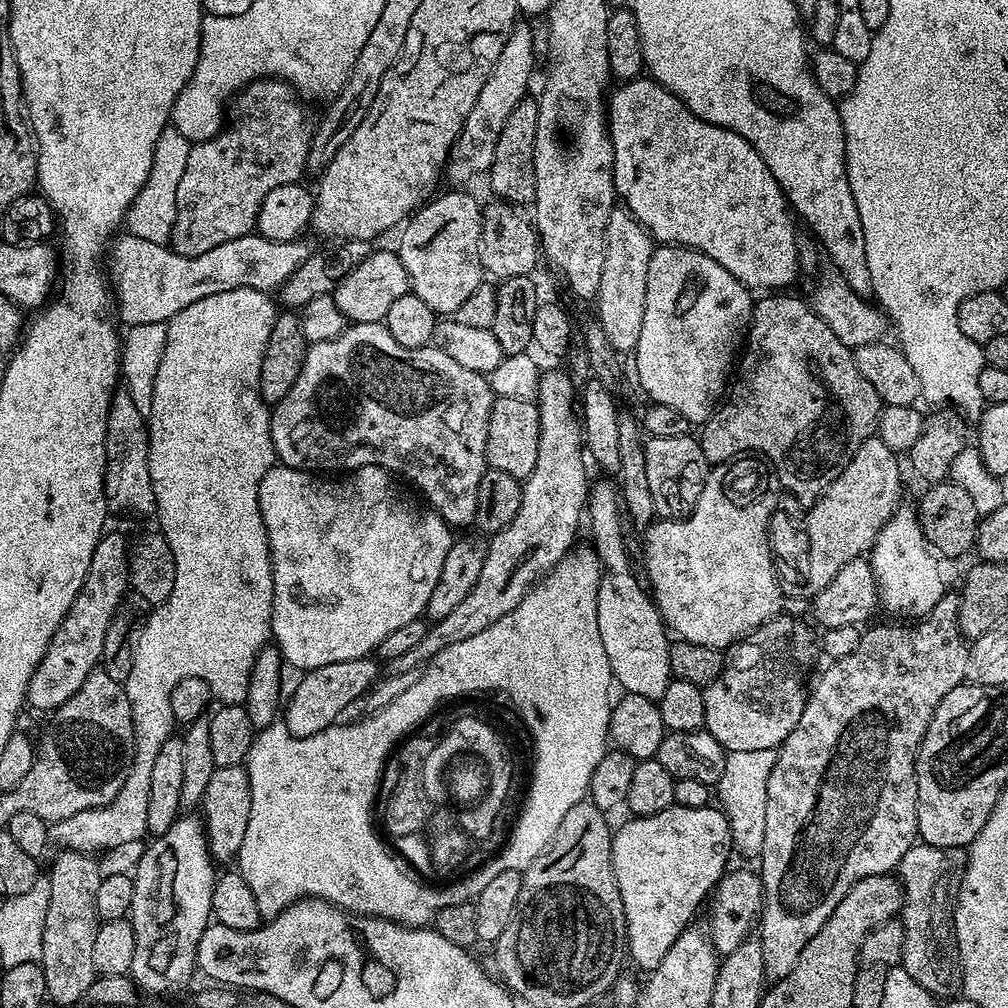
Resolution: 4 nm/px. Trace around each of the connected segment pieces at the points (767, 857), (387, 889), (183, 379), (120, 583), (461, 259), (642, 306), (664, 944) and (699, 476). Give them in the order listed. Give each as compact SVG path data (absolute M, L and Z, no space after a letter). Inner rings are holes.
M946 594L925 616L915 622L892 622L896 624L880 624L877 628L869 627L858 642L858 650L854 654L846 654L846 658L831 661L828 669L811 685L807 693L805 709L798 719L798 724L780 745L776 753L774 768L770 771L769 784L766 786L766 834L762 852L758 859L758 875L764 887L764 905L758 917L758 938L762 942L762 962L764 975L769 981L775 982L786 978L794 966L798 966L802 950L806 950L806 942L822 930L826 918L834 914L834 906L850 894L850 886L854 882L862 882L862 878L871 876L887 876L899 869L906 850L910 850L918 842L918 778L916 777L916 759L922 746L922 738L930 726L930 718L934 718L934 710L950 690L965 683L968 675L969 645L965 637L960 635L958 626L958 610L960 598L956 594Z
M591 546L579 548L577 547L571 554L561 558L548 571L548 575L536 587L529 590L526 598L522 598L522 602L518 602L518 606L514 606L514 610L510 610L510 614L506 614L506 618L498 618L498 622L494 622L494 626L486 626L486 630L474 634L474 638L466 638L462 642L454 642L454 646L446 646L446 650L442 650L432 659L431 663L424 668L424 672L427 676L456 678L454 684L446 684L452 688L450 692L438 692L434 686L430 686L426 680L420 678L414 686L407 688L407 691L403 691L398 697L406 704L406 710L414 716L414 724L416 724L416 720L420 720L420 716L424 716L424 712L428 712L428 708L432 708L432 704L436 704L436 700L444 700L444 696L452 696L452 692L468 692L468 688L480 688L480 672L496 672L496 684L500 684L500 688L504 688L504 692L512 692L512 700L516 700L516 704L520 704L520 708L524 708L524 716L528 716L528 724L532 724L532 728L536 728L536 740L540 740L540 768L536 768L536 788L532 788L532 804L528 804L528 812L524 812L524 820L520 820L520 828L516 828L516 840L512 840L512 848L508 848L508 852L504 852L504 856L500 856L500 860L496 860L496 864L488 864L488 868L484 868L484 872L476 872L476 876L472 876L472 880L464 880L464 884L460 884L460 888L448 888L448 896L436 896L436 892L428 892L427 888L420 888L420 884L416 884L416 880L412 880L412 872L408 872L408 868L404 868L404 864L400 864L400 860L396 860L396 856L388 856L388 852L384 852L384 848L380 848L380 844L376 844L376 836L372 836L372 828L368 828L368 800L372 800L372 788L376 788L376 772L380 772L380 760L384 760L384 748L388 748L388 740L396 740L396 736L400 736L400 732L404 732L404 722L394 714L394 708L388 705L384 709L365 715L365 720L361 724L337 722L331 728L322 730L313 736L292 736L283 722L275 722L255 733L252 749L248 752L246 767L250 782L250 816L249 825L246 827L246 838L242 841L238 855L238 863L240 862L238 871L242 874L242 878L246 878L250 890L254 890L254 902L258 902L261 917L277 916L298 900L315 898L329 900L330 903L336 904L345 912L354 912L358 916L378 916L382 920L393 920L396 924L410 928L423 928L435 921L436 915L444 908L444 900L448 900L448 906L475 901L476 895L494 877L502 874L502 870L523 870L546 851L556 836L558 826L562 826L562 818L566 818L570 806L582 802L588 796L588 787L590 786L590 778L594 774L594 766L598 766L598 762L602 762L605 752L609 751L610 748L608 727L614 703L614 695L612 696L614 677L610 658L606 654L606 646L602 646L602 634L598 634L598 586L600 585L602 565L600 559L596 557L595 548Z
M239 288L238 290L226 290L222 294L210 294L210 298L202 298L198 302L194 302L194 306L186 306L186 310L182 310L173 318L168 321L168 333L166 334L166 354L162 354L162 366L158 366L158 378L154 378L154 403L150 406L150 414L146 417L149 436L149 472L150 482L153 483L154 498L156 499L156 511L154 513L155 519L160 519L159 531L162 533L164 540L170 546L170 550L174 554L174 566L176 573L174 574L174 590L170 590L170 598L166 598L166 602L155 605L147 613L148 621L144 624L144 629L140 632L140 637L135 637L134 647L132 653L134 654L134 666L130 668L130 678L123 681L126 694L132 703L132 717L134 718L134 734L136 735L136 761L132 763L130 774L126 778L126 782L122 786L122 790L115 799L111 800L105 808L95 808L94 810L82 810L82 814L74 814L74 818L66 818L65 820L57 820L51 825L50 840L53 845L64 844L65 849L74 852L87 852L89 854L102 854L106 850L110 850L114 846L122 846L126 842L134 842L135 840L143 841L146 833L148 832L148 823L146 822L146 810L150 806L150 773L154 766L154 761L158 758L158 750L162 750L162 742L173 739L174 725L176 719L174 718L174 710L170 710L170 696L174 694L174 686L178 686L178 682L182 682L182 678L190 678L191 676L203 676L207 679L208 684L211 686L215 699L220 704L244 704L247 698L247 691L250 690L251 671L254 670L255 660L266 645L269 643L272 634L272 603L274 602L274 574L272 573L272 551L268 545L268 535L266 534L266 526L262 522L262 510L258 506L258 490L264 475L269 472L272 467L277 463L276 451L274 450L274 442L272 441L272 413L269 405L264 403L264 398L260 394L260 375L262 374L262 358L266 354L266 341L270 338L270 330L274 330L274 322L278 315L277 305L272 305L273 297L266 292L259 292L253 288Z
M105 531L94 550L94 558L90 558L90 570L82 582L82 590L78 590L78 598L74 598L74 606L70 606L66 618L58 626L58 630L42 658L38 670L34 670L34 674L30 678L27 703L29 705L33 704L38 711L51 714L57 708L61 708L66 701L74 698L74 694L78 694L78 688L82 686L82 682L86 682L88 675L97 671L106 646L106 632L110 630L112 620L116 613L120 611L122 601L130 592L129 555L130 543L128 544L127 538L120 532Z
M468 190L452 191L456 192L444 192L437 200L429 199L412 213L399 233L398 247L411 291L422 298L430 310L444 318L455 314L458 306L462 306L462 302L466 302L466 298L478 290L486 276L480 265L480 223L484 217L481 201L464 192Z
M617 206L612 209L610 222L606 222L606 258L602 262L602 282L594 297L594 315L602 322L602 330L606 330L606 338L615 352L631 353L638 342L638 334L642 334L642 318L646 315L646 274L650 274L650 258L654 251L654 241L647 230L642 227L627 207Z
M673 804L666 810L658 810L658 814L650 814L649 816L637 816L628 818L621 828L615 829L612 837L612 865L614 866L614 878L618 882L618 894L622 898L622 906L624 907L624 923L626 925L626 948L630 953L630 960L637 964L638 967L644 968L645 973L650 973L658 966L658 962L662 962L662 958L666 958L666 950L670 950L670 946L674 946L674 942L678 942L678 934L682 934L693 923L692 920L696 916L696 911L700 908L700 903L707 901L711 897L716 884L724 877L726 869L729 867L728 855L732 856L734 852L731 826L724 812L719 807L709 806L707 808L691 808L690 806L678 806Z
M695 435L682 437L654 437L644 441L646 450L646 478L650 481L650 498L654 498L656 516L679 520L694 510L708 480L710 465Z

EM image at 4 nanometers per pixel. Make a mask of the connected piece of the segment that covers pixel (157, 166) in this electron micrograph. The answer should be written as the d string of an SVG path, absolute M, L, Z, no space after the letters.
M171 126L162 130L158 146L154 148L154 162L150 168L150 178L138 190L138 198L128 207L126 228L146 242L168 244L172 239L172 227L178 211L178 182L182 182L182 173L186 171L186 158L190 158L193 141L187 140L178 129Z

